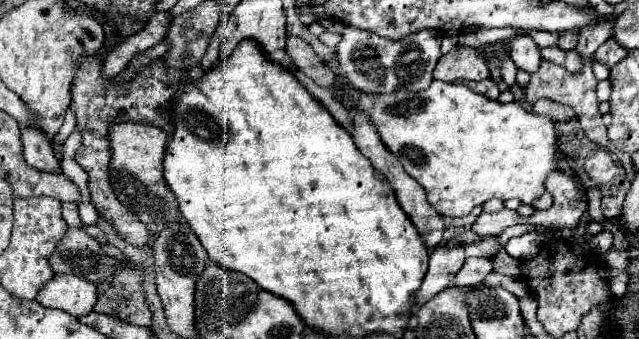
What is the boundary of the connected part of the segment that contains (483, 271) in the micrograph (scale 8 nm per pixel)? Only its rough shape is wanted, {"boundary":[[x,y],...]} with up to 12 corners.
{"boundary":[[467,258],[459,288],[477,286],[491,270],[487,258]]}

